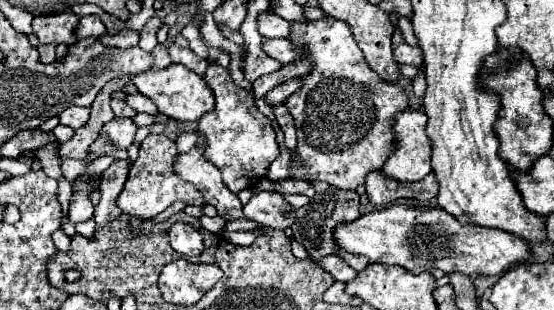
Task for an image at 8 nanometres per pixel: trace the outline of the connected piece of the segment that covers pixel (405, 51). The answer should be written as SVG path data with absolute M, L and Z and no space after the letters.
M397 29L395 35L393 35L393 59L399 63L399 65L413 65L413 67L421 67L423 63L423 53L419 47L411 47L405 43L401 31Z

